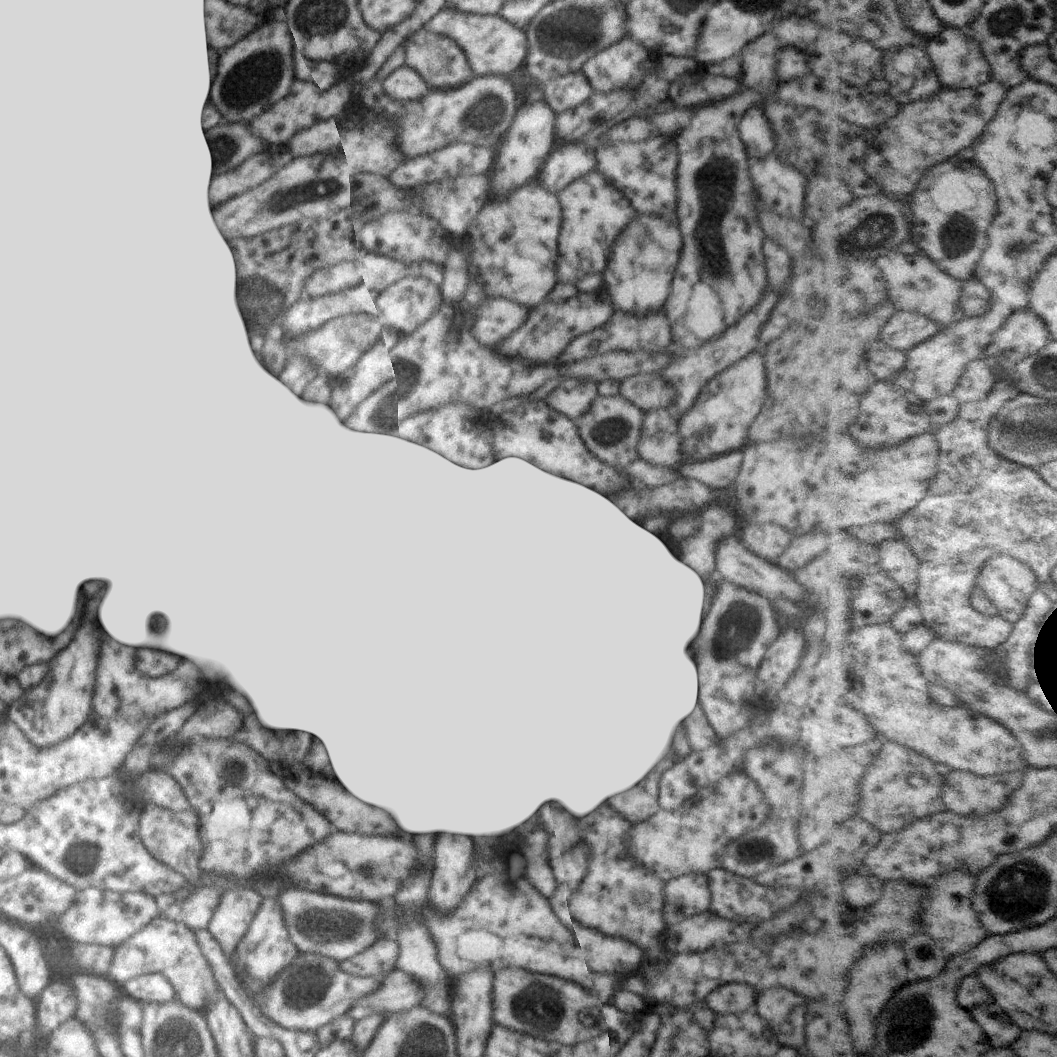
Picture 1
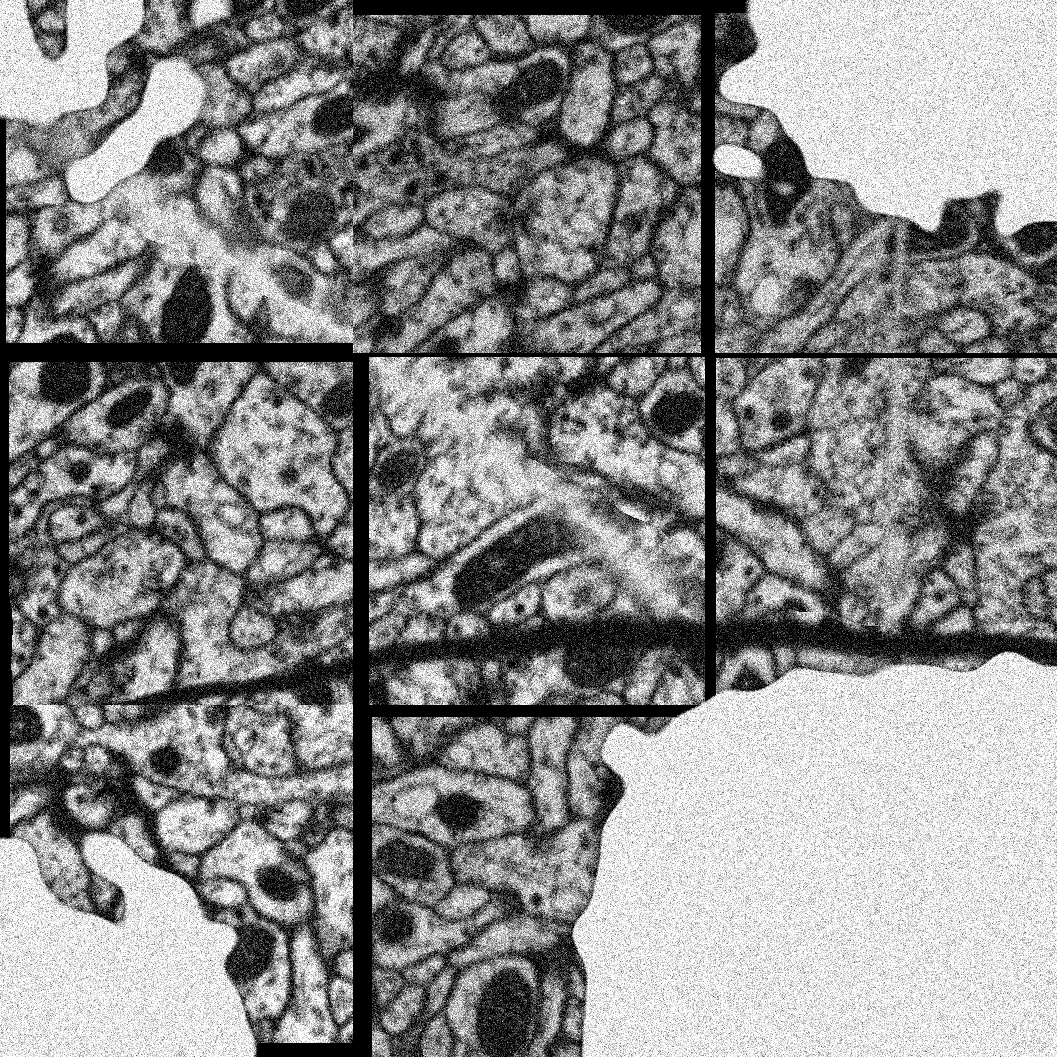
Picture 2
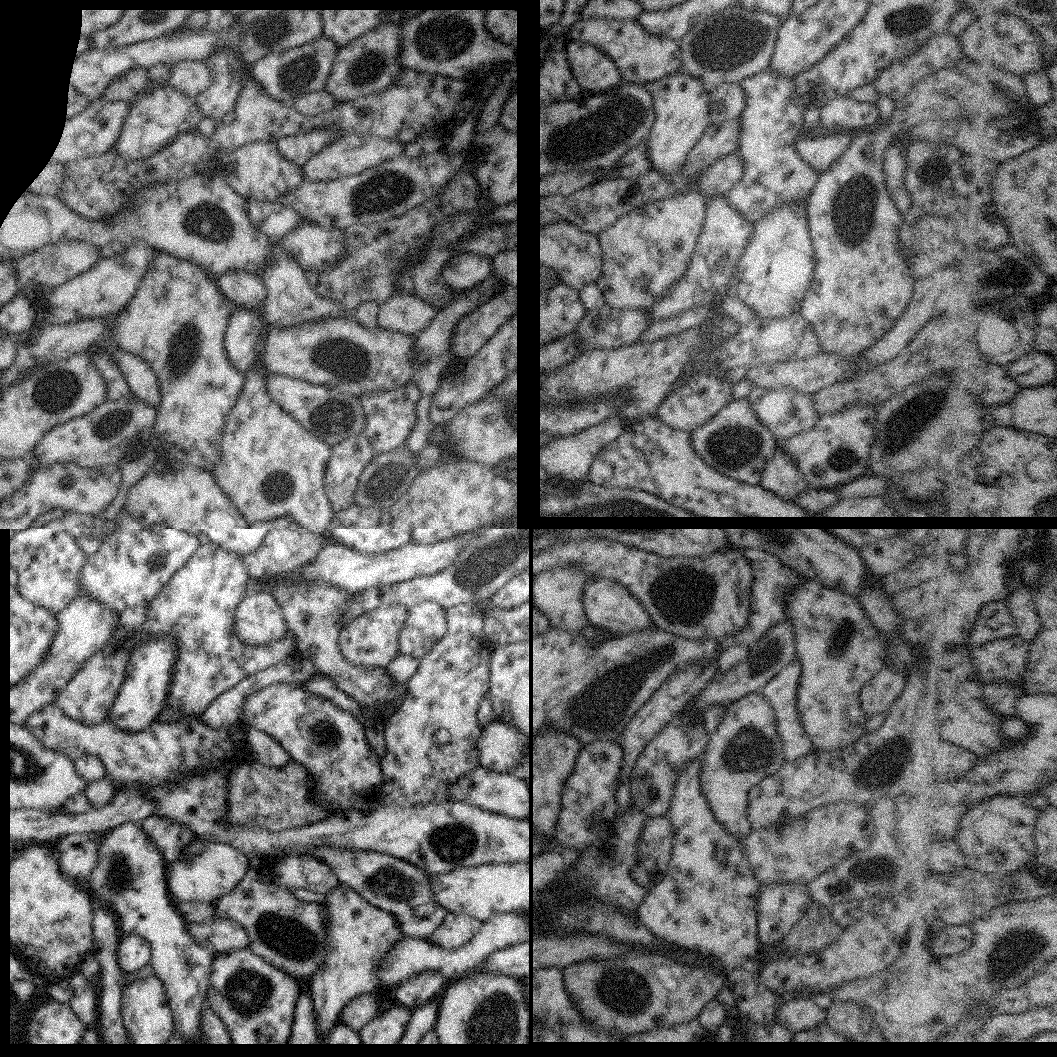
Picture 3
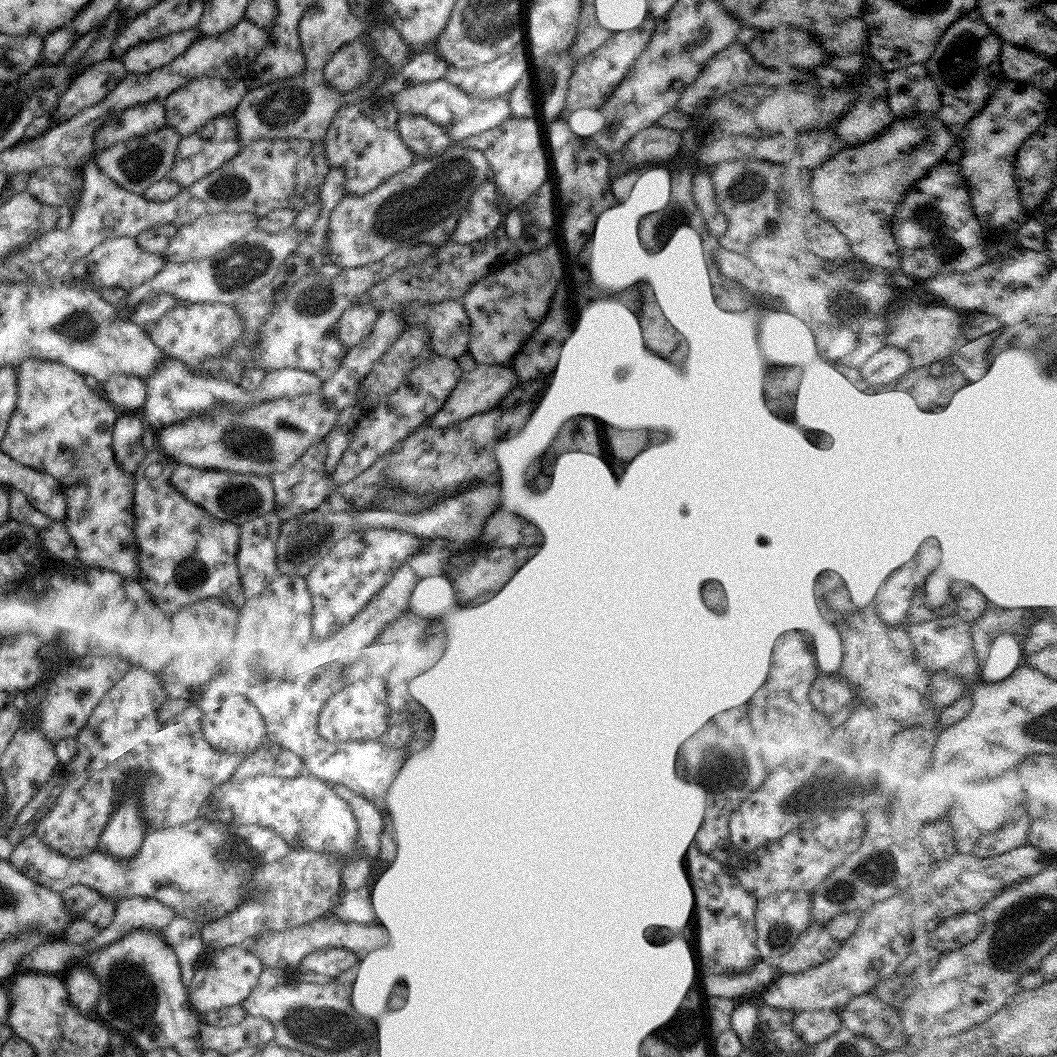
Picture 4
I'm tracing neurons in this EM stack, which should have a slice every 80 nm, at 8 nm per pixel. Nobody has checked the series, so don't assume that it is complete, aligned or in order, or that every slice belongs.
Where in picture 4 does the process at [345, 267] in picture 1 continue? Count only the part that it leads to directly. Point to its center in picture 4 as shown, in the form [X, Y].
[356, 324]

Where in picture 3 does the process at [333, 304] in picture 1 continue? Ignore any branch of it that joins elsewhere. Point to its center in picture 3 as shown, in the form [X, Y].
[408, 314]

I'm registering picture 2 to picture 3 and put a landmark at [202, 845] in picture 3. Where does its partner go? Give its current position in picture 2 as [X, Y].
[198, 798]

